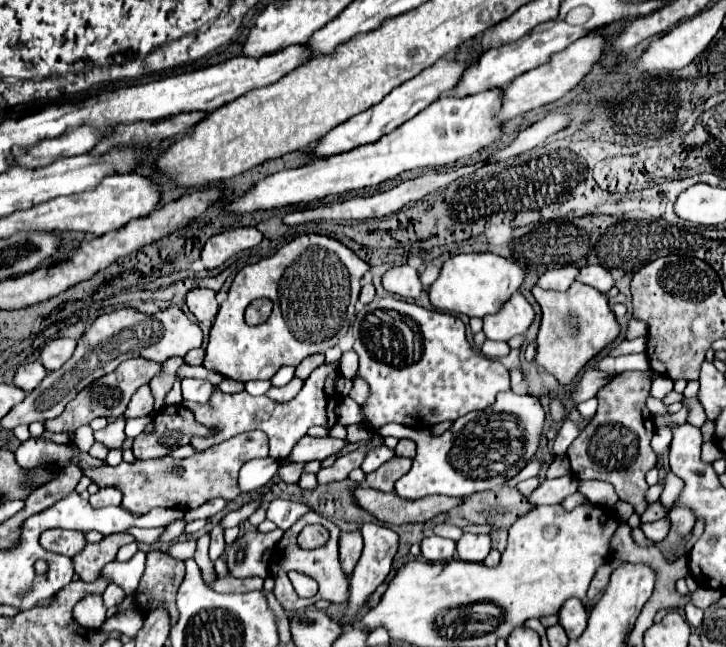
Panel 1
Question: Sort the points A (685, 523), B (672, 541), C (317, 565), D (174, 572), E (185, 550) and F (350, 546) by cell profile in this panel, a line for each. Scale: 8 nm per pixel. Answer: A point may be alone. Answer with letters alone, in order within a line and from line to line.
A B
C
D
E
F

